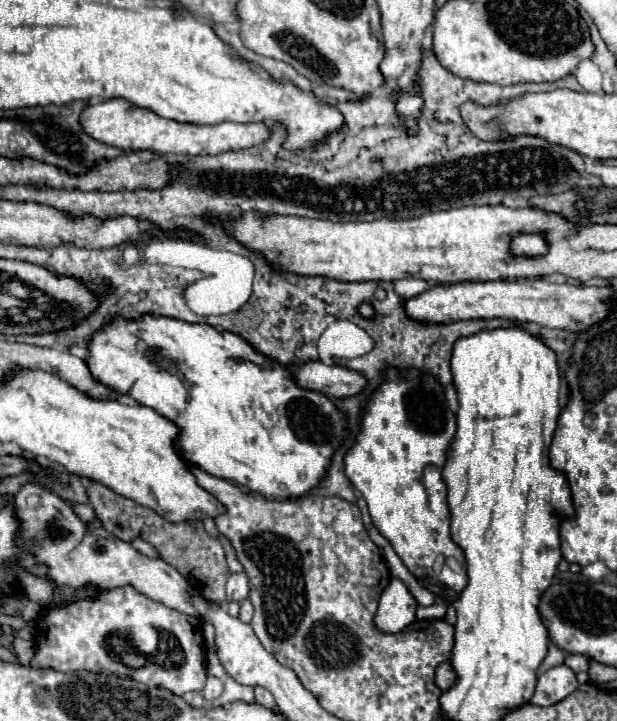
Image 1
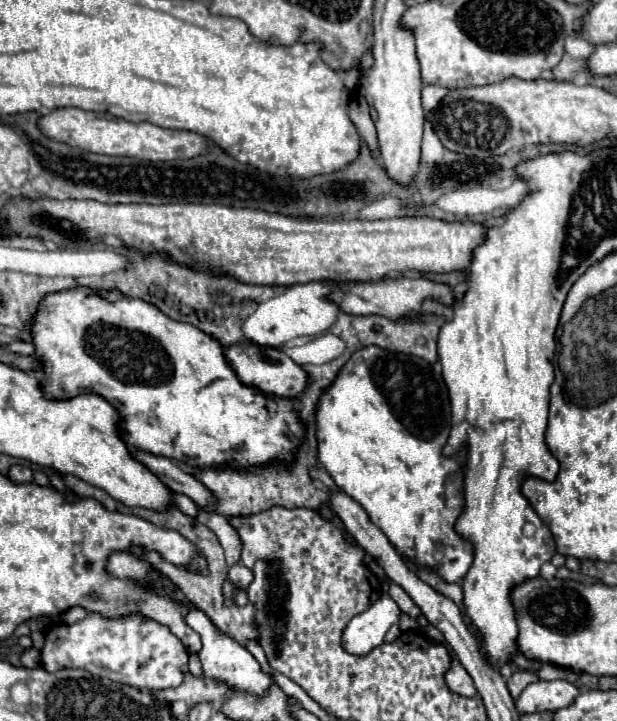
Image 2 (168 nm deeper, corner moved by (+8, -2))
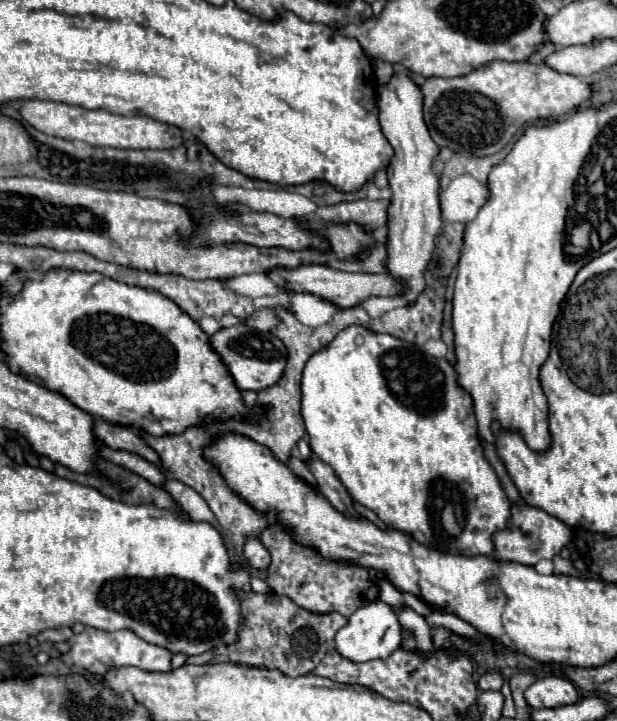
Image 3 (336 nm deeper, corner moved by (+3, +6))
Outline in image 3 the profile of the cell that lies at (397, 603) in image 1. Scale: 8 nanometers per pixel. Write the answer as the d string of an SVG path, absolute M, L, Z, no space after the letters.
M373 601L361 609L357 609L349 617L349 623L341 631L337 631L335 649L339 651L341 657L355 661L355 663L363 663L363 661L371 661L371 659L389 657L393 651L397 651L401 641L403 641L401 623L399 623L397 615L391 611L391 607L387 603Z

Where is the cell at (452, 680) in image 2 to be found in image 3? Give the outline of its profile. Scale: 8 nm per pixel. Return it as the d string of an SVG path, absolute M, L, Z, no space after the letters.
M485 673L485 675L479 679L477 685L479 685L481 691L489 691L489 689L501 691L501 687L503 687L503 675L501 675L501 673Z

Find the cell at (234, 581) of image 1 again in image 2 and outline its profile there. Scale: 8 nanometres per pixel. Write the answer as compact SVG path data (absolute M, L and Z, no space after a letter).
M234 565L230 571L228 571L228 581L238 587L238 589L246 589L252 581L252 571L244 565Z

